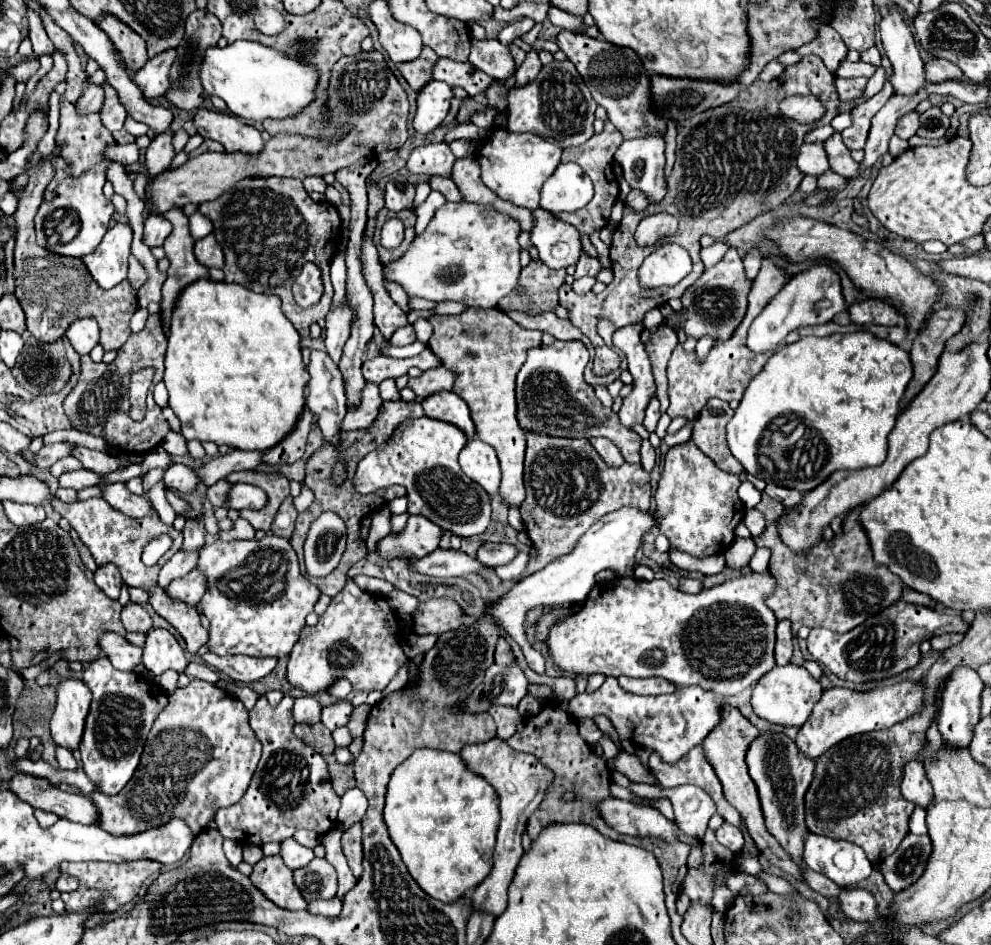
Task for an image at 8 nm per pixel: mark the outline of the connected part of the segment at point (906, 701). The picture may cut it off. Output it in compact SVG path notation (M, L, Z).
M903 681L895 683L891 687L879 687L867 693L857 693L851 689L833 687L823 693L819 703L815 705L813 713L801 725L795 745L799 753L803 753L809 759L817 759L825 751L829 751L833 745L841 743L847 737L853 737L857 733L869 733L877 729L887 729L899 721L905 721L907 717L913 717L923 707L923 683Z

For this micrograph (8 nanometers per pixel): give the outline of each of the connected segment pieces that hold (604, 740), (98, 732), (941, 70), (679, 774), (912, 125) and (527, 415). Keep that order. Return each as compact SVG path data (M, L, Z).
M606 734L603 735L599 742L603 748L603 757L605 758L607 765L609 765L609 769L615 771L615 767L611 765L611 759L613 759L613 755L617 755L619 751L618 748L616 748L616 745Z
M99 657L89 663L83 673L83 683L93 693L91 711L87 715L87 725L79 747L85 773L91 781L101 785L105 795L117 795L133 777L151 725L159 711L167 705L167 695L157 691L155 685L145 687L137 673L117 671L107 657Z
M933 57L933 59L929 59L929 61L925 63L925 79L927 79L929 83L941 83L941 81L963 79L963 77L965 77L963 71L961 71L955 63L951 63L951 61L947 61L947 59L937 59L937 57Z
M703 747L691 749L691 753L687 753L685 757L681 757L675 763L663 763L663 759L657 753L651 753L649 767L665 789L679 787L679 785L685 785L685 783L701 787L717 803L717 813L727 823L733 823L733 825L739 827L739 811L725 799L721 781L715 775L713 767L709 765L709 761L703 753Z
M915 111L907 113L907 117L903 117L899 123L897 123L897 129L895 129L895 135L899 135L901 139L909 139L917 133L919 129L919 115Z
M553 341L551 345L541 345L533 347L527 351L527 361L523 363L521 371L517 373L517 419L521 427L533 433L547 433L553 437L607 437L611 439L623 453L627 463L639 463L639 447L641 447L641 437L625 429L611 409L603 407L601 401L595 397L593 387L583 379L583 371L589 363L589 351L581 341Z

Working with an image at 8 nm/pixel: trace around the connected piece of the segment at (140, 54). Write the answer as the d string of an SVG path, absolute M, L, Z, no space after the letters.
M103 17L103 21L99 21L99 27L113 41L115 49L123 57L125 67L131 73L137 73L147 63L149 57L145 41L133 29L127 29L127 25L121 25L121 21L115 21L115 17Z

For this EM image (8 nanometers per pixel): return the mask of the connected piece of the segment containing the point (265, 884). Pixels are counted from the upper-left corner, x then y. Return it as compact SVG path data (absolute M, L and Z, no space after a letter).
M279 855L263 857L251 873L251 883L277 907L289 911L307 911L307 901L301 897L295 881L293 871L283 865Z

